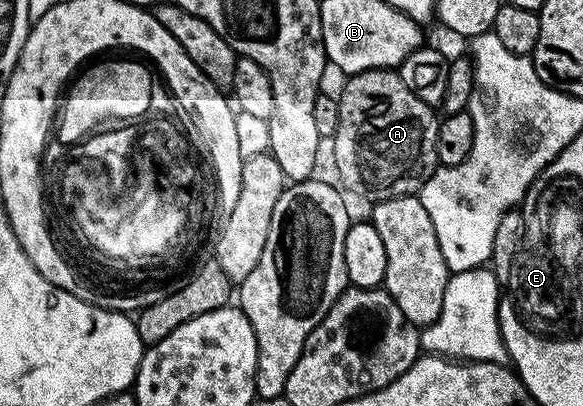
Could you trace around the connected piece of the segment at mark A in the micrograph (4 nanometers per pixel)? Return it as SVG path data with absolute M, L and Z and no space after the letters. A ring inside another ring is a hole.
M390 69L354 73L345 81L348 82L340 93L340 114L336 117L336 138L332 141L339 184L349 194L365 197L368 203L419 194L438 168L437 110L422 103L402 83L399 72Z

